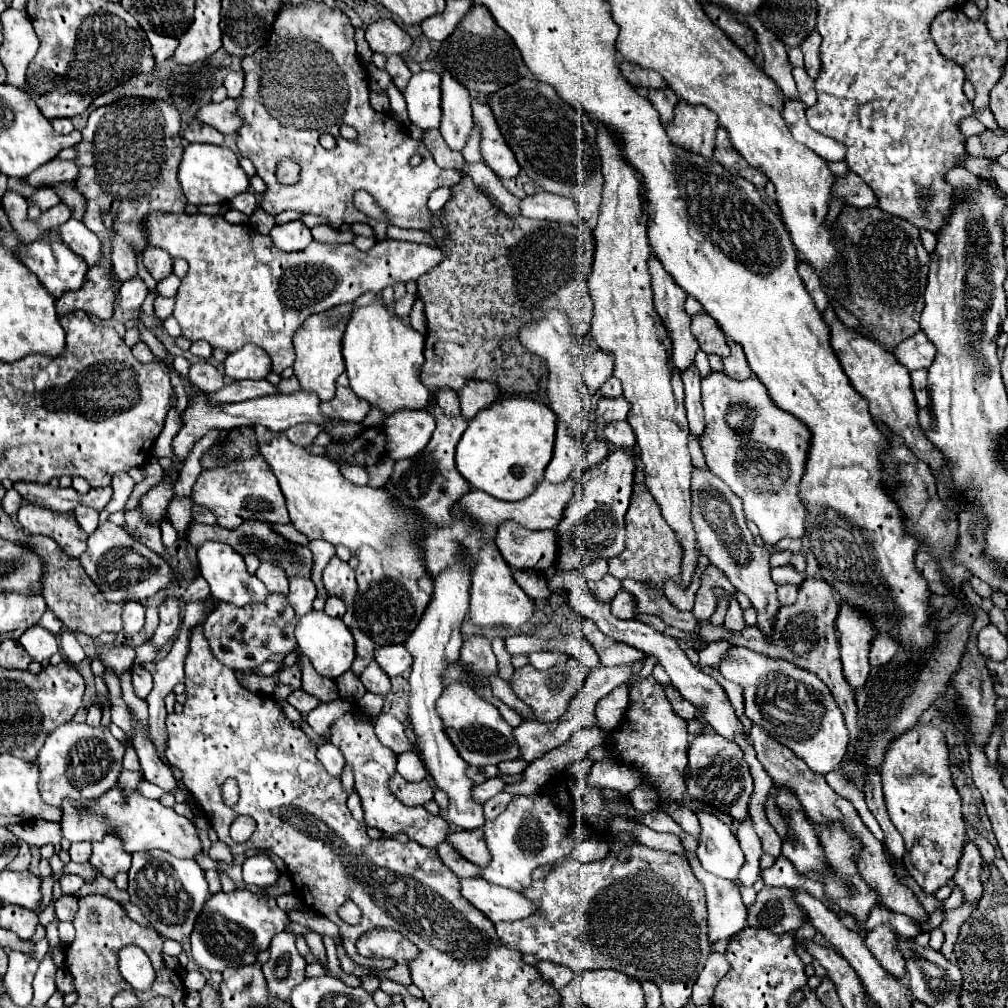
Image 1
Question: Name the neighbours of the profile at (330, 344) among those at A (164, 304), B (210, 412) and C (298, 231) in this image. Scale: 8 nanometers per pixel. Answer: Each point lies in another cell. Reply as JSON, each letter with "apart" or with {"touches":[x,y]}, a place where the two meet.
{"A":"apart","B":{"touches":[311,392]},"C":"apart"}

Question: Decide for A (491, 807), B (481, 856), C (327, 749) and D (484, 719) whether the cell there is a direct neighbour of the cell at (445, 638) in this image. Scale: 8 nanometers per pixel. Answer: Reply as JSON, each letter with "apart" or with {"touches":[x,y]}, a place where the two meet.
{"A":{"touches":[483,813]},"B":{"touches":[471,829]},"C":"apart","D":{"touches":[445,731]}}

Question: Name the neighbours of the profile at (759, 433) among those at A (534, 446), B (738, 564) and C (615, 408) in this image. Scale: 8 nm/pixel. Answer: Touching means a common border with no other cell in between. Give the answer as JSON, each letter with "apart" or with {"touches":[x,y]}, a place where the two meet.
{"A":"apart","B":{"touches":[730,489]},"C":"apart"}

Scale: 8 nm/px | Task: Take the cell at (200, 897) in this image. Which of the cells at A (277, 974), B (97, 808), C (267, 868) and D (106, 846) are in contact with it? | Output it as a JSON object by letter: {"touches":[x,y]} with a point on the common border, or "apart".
{"A":"apart","B":{"touches":[164,851]},"C":"apart","D":{"touches":[131,863]}}

